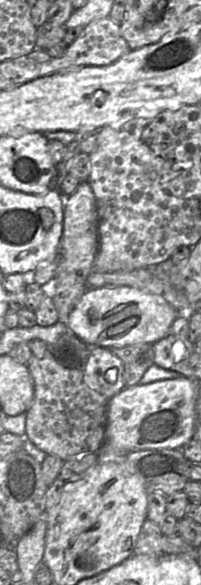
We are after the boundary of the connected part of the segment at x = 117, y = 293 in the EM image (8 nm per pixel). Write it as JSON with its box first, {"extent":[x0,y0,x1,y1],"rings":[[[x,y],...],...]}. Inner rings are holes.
{"extent":[68,286,178,348],"rings":[[[129,286],[88,288],[71,312],[68,329],[89,346],[122,348],[154,344],[170,334],[178,311],[158,295]]]}

